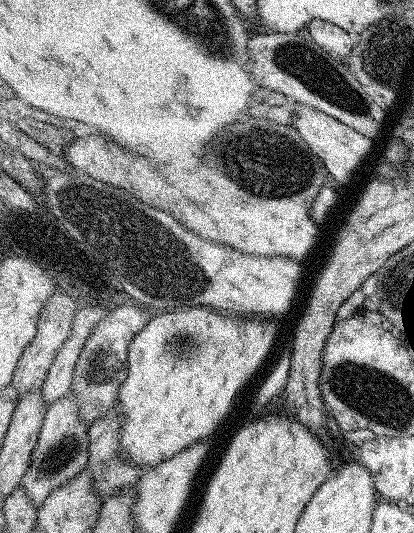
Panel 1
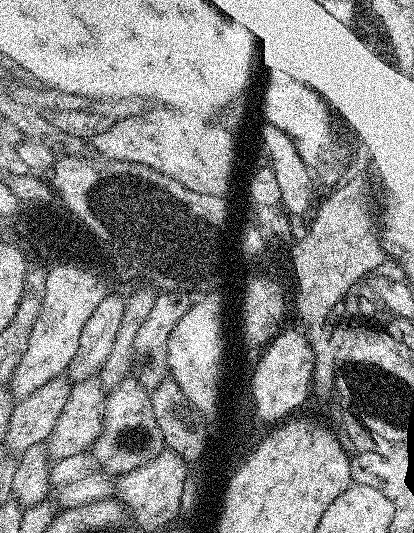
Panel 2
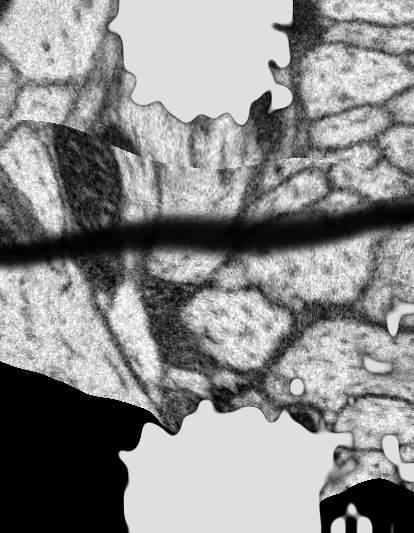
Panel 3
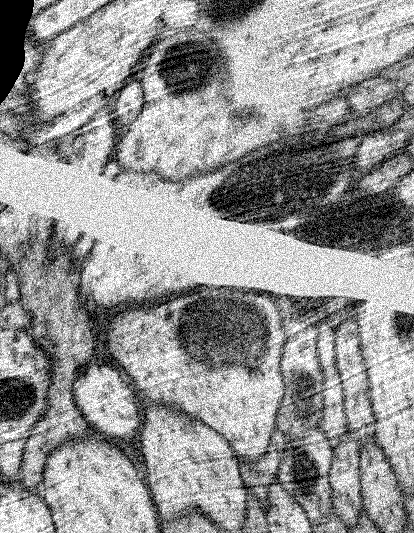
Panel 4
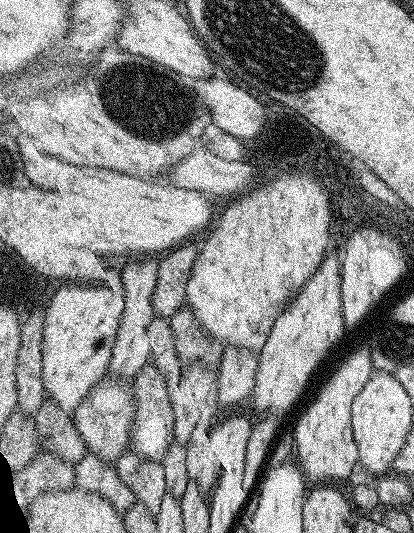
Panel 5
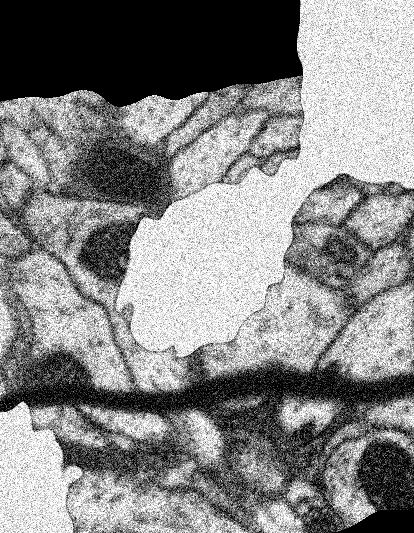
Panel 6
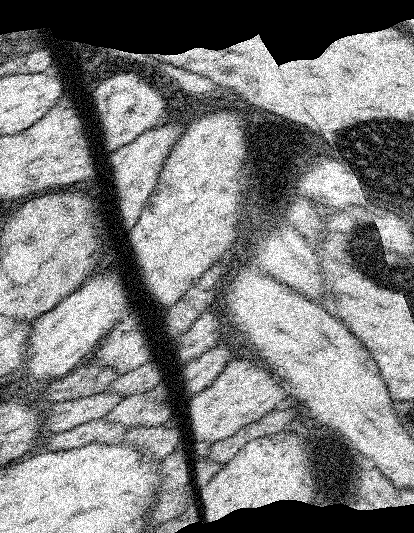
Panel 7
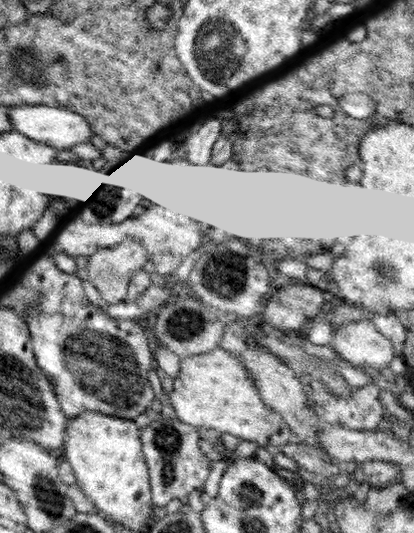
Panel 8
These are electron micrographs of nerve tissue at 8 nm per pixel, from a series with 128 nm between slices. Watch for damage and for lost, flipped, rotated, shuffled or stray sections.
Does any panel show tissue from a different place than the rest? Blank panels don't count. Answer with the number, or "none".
8

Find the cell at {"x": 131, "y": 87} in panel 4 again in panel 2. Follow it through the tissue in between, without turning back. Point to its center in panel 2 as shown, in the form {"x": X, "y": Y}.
{"x": 266, "y": 191}

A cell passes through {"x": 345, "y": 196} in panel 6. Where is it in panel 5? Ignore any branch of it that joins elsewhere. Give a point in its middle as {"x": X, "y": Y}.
{"x": 160, "y": 345}

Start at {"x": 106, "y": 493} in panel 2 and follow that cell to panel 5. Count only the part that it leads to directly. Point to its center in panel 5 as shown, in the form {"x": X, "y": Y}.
{"x": 176, "y": 466}

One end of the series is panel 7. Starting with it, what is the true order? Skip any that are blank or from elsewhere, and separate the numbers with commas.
7, 5, 3, 6, 2, 1, 4

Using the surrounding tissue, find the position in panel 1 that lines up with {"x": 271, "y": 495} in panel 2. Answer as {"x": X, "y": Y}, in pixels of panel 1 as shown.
{"x": 257, "y": 467}

